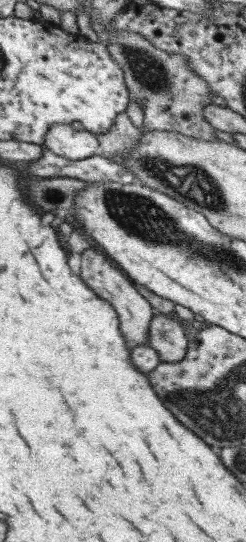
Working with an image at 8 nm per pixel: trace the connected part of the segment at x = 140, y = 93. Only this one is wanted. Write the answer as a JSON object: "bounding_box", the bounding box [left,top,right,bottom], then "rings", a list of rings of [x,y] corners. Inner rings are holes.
{"bounding_box":[103,21,216,141],"rings":[[[108,21],[103,25],[105,26],[104,32],[108,34],[106,50],[108,50],[108,54],[110,54],[114,64],[120,66],[120,72],[124,74],[124,86],[126,86],[126,90],[129,92],[128,98],[132,102],[140,104],[140,108],[142,108],[144,118],[142,120],[141,132],[180,132],[182,136],[195,138],[195,140],[216,141],[216,129],[212,128],[204,118],[204,115],[202,115],[202,108],[206,104],[212,104],[212,100],[210,100],[212,93],[210,93],[208,85],[204,84],[204,80],[200,79],[192,71],[188,59],[184,59],[182,55],[167,53],[154,47],[148,39],[136,32],[112,31],[112,29],[108,29],[110,28]]]}

